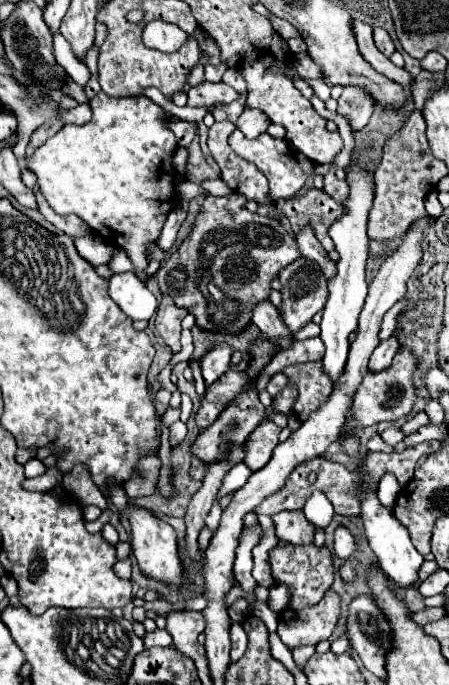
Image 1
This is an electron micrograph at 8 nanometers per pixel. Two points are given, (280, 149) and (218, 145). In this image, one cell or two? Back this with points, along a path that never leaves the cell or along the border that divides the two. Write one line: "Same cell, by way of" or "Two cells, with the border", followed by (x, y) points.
Two cells, with the border (235, 129), (229, 137), (230, 148), (238, 156), (254, 164), (266, 176), (269, 182), (270, 198), (275, 201)

